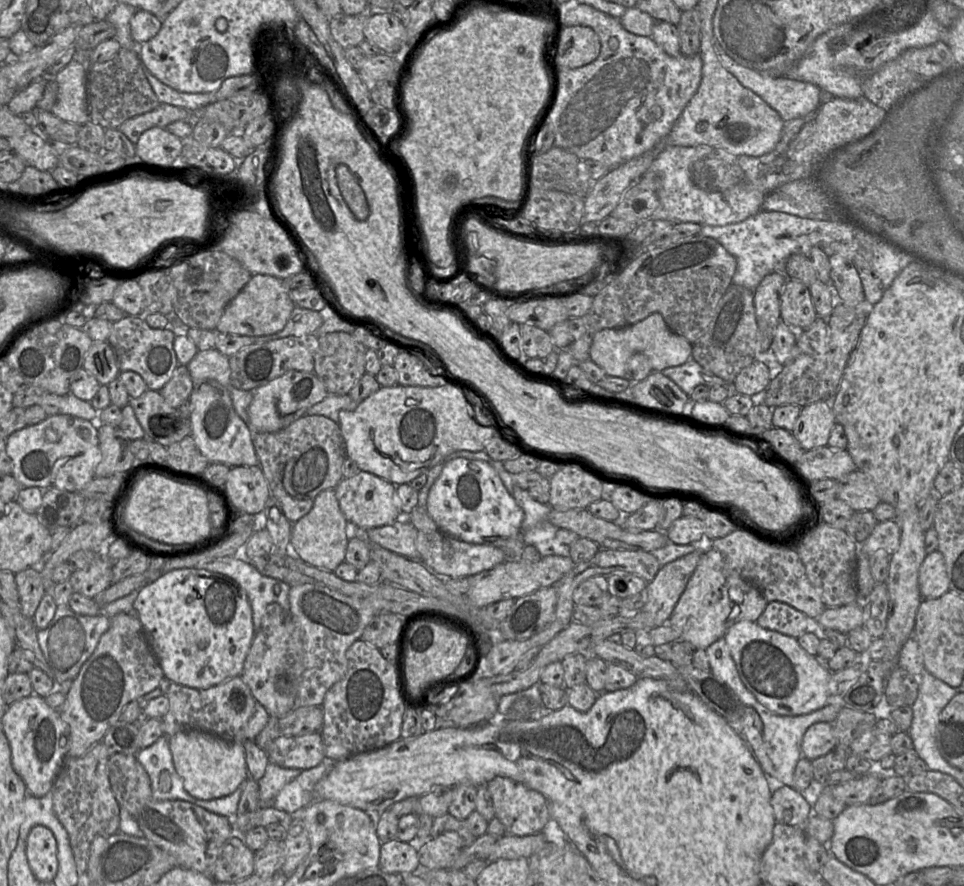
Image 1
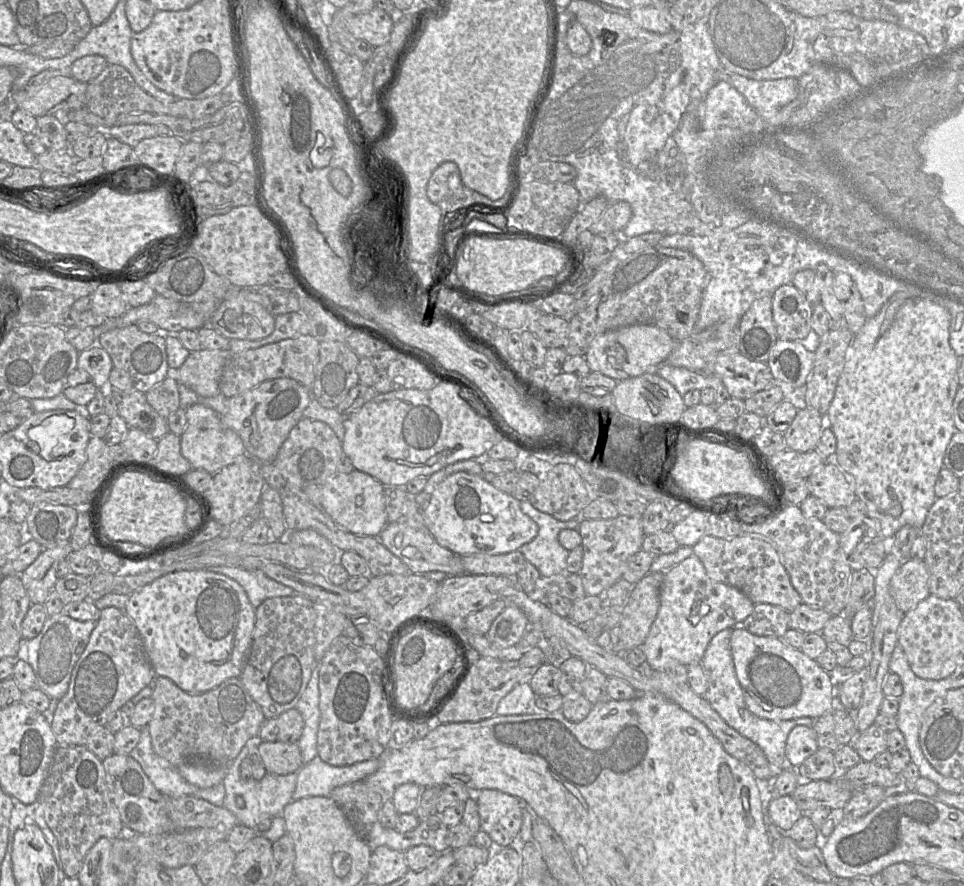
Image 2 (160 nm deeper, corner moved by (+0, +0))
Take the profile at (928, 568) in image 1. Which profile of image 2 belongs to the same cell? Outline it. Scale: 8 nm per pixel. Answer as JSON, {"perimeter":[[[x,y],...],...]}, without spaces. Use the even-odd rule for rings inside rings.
{"perimeter":[[[904,560],[890,582],[898,608],[908,612],[931,595],[928,581],[929,572],[924,560]]]}

